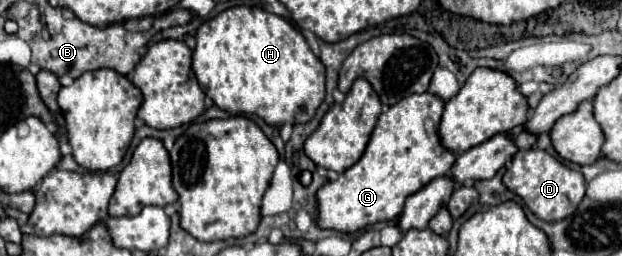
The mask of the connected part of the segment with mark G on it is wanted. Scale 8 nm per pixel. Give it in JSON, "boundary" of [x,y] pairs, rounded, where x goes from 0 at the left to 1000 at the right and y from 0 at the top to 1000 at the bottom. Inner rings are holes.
{"boundary":[[[656,371],[608,457],[585,605],[543,699],[527,707],[508,754],[511,887],[543,910],[569,910],[608,863],[630,863],[650,816],[659,754],[688,723],[698,691],[720,684],[733,605],[717,590],[704,535],[714,395],[701,371]]]}

